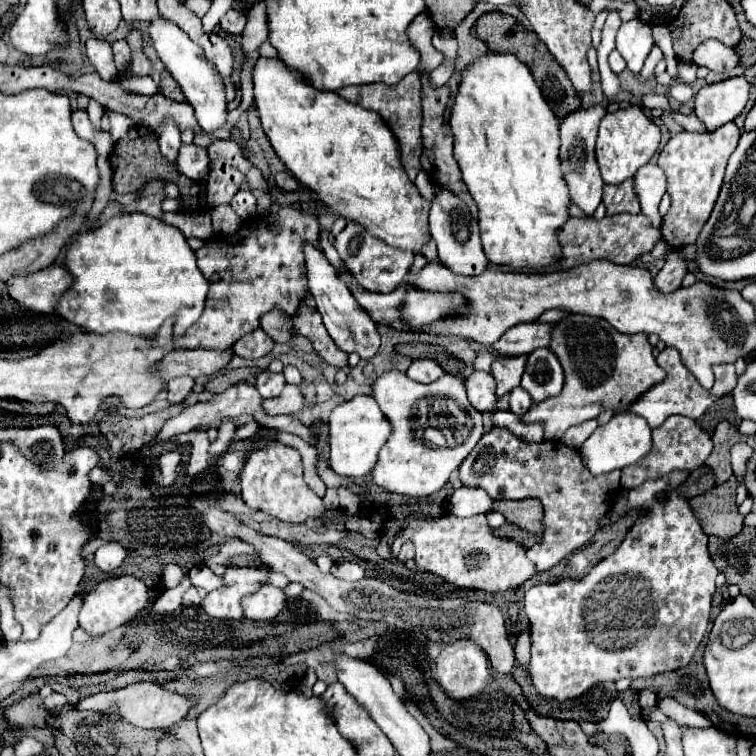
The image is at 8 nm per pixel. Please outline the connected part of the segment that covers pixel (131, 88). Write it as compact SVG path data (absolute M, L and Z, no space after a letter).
M130 78L130 82L124 82L122 88L124 88L126 92L146 94L146 96L152 96L152 94L158 92L158 86L156 86L156 82L154 82L152 78L140 78L140 80L138 80L138 78L136 78L136 80Z

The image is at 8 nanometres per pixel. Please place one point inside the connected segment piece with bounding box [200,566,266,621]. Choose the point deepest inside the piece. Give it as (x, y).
(224, 603)

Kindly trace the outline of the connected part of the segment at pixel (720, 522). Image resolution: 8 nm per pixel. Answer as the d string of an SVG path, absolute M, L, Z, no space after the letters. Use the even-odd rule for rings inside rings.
M732 476L730 480L714 486L706 494L690 498L688 504L692 506L702 530L708 536L730 538L742 530L744 520L734 500L736 500L736 478Z

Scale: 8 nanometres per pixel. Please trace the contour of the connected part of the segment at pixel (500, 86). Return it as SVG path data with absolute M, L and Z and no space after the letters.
M488 52L482 58L474 58L460 74L460 84L458 84L458 92L454 94L454 102L450 108L450 116L448 116L448 124L452 128L454 134L454 158L462 170L462 178L480 210L480 236L482 236L482 246L484 252L488 256L490 262L494 264L508 264L516 270L520 268L548 268L554 264L554 260L560 254L560 246L558 246L558 238L556 236L556 228L560 228L566 220L568 220L568 204L570 204L570 194L566 188L566 182L562 178L562 170L560 170L560 160L558 160L558 148L560 148L560 140L558 140L558 120L552 112L552 108L548 106L548 102L544 100L540 88L536 86L530 70L526 68L526 64L522 64L516 56L512 54L496 54L496 52Z

